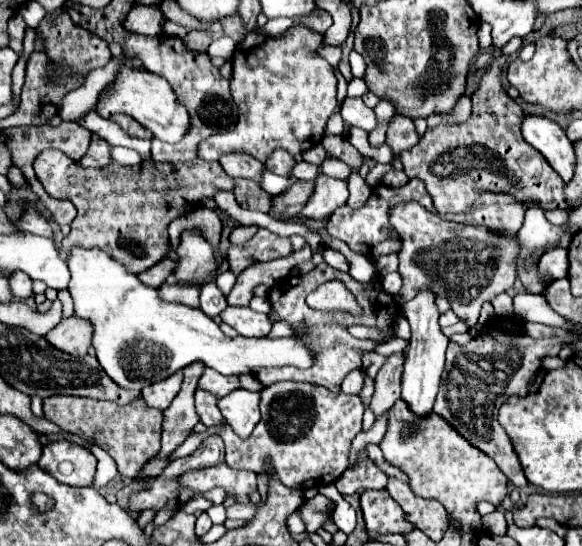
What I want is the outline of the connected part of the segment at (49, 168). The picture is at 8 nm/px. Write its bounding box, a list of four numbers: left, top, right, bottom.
[34,150,234,274]

